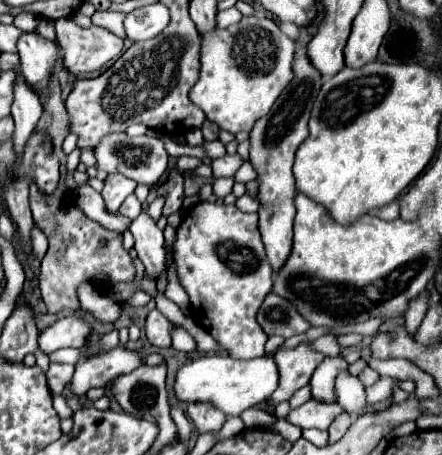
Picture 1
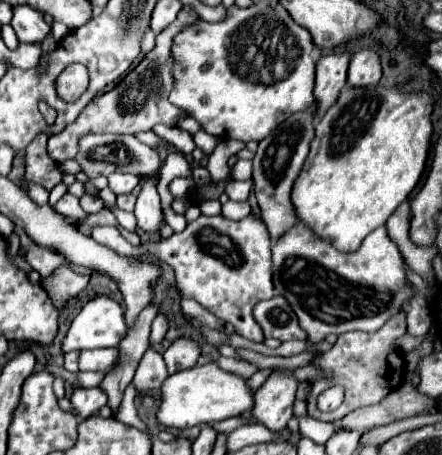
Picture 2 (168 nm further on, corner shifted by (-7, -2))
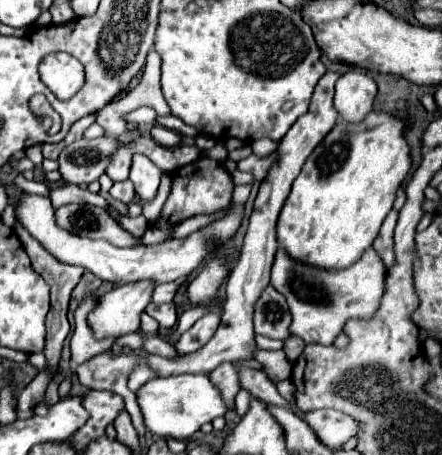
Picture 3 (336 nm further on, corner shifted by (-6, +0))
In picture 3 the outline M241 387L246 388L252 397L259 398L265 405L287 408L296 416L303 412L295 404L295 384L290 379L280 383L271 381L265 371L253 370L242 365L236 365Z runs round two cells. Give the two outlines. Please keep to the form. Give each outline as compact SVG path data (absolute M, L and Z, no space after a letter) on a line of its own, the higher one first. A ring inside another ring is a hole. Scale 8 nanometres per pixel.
M236 365L241 387L246 388L252 397L259 398L265 405L287 408L296 416L301 417L303 412L297 404L285 400L278 392L276 382L271 381L265 371L253 370L242 365Z
M290 379L276 383L278 392L285 400L295 403L295 384Z

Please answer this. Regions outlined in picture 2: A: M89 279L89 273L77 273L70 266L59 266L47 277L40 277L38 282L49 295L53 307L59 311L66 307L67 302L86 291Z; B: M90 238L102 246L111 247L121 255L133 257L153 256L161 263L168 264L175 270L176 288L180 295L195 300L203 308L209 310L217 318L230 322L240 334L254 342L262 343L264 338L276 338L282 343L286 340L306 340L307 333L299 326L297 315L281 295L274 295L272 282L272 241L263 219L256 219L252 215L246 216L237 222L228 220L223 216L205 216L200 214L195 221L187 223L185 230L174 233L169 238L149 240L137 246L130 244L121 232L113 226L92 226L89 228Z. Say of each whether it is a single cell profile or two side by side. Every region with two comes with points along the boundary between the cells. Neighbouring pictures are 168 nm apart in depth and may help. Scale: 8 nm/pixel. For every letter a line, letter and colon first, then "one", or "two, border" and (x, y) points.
A: one
B: two, border (273, 295), (266, 299), (261, 299), (251, 310), (251, 315), (258, 323), (264, 337)

